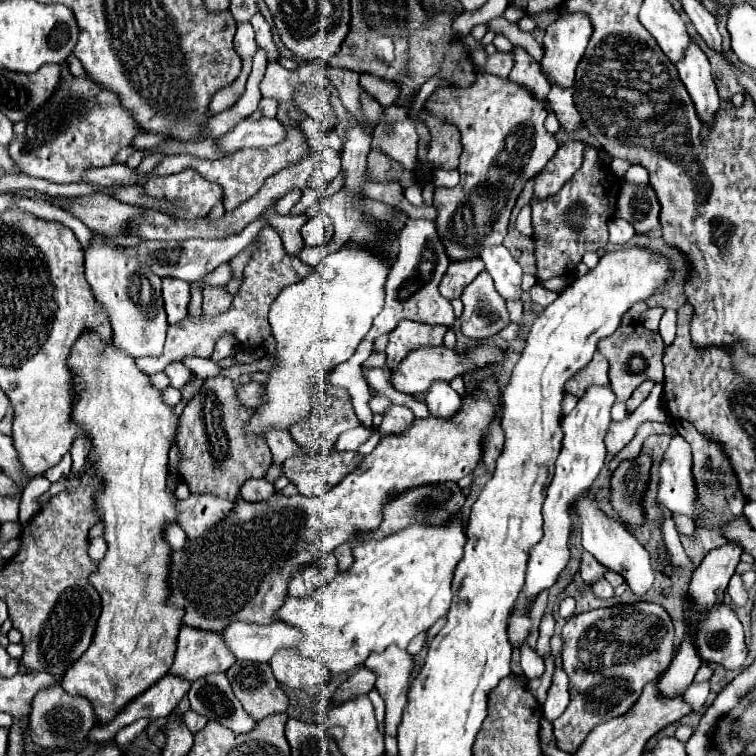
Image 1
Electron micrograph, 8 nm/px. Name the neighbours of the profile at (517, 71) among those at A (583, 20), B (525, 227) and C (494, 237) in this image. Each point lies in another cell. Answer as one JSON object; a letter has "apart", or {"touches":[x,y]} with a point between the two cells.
{"A":{"touches":[543,73]},"B":"apart","C":{"touches":[527,87]}}

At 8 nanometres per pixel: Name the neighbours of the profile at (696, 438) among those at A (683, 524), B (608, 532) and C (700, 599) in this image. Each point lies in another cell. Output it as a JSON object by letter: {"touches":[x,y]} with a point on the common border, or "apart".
{"A":{"touches":[691,533]},"B":"apart","C":{"touches":[708,552]}}

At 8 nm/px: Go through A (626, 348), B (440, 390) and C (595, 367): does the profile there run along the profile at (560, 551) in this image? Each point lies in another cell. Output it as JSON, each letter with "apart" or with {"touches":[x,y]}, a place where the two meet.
{"A":{"touches":[612,391]},"B":"apart","C":{"touches":[592,386]}}

